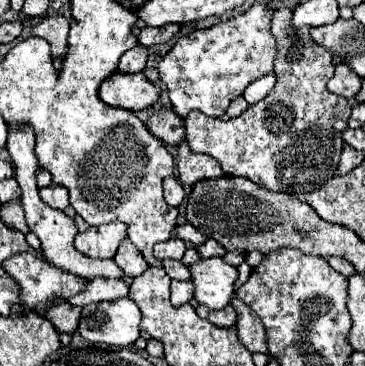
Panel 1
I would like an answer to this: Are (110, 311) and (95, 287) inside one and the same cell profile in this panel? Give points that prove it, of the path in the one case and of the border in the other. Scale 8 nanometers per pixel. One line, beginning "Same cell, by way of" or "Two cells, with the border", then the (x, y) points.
Two cells, with the border (81, 309), (84, 306), (89, 306), (90, 304), (100, 303), (103, 301), (112, 301), (123, 297), (128, 297)

